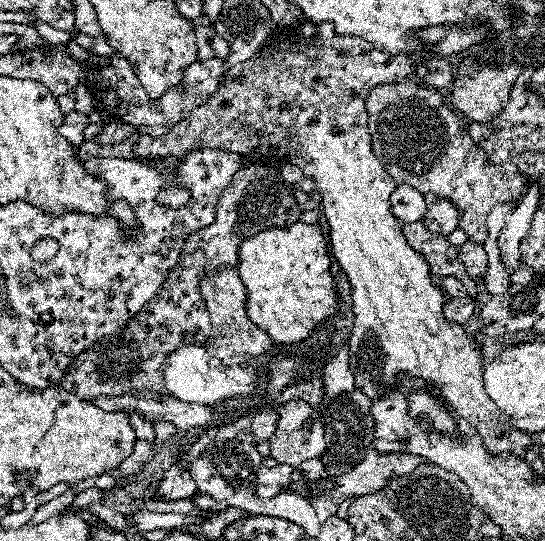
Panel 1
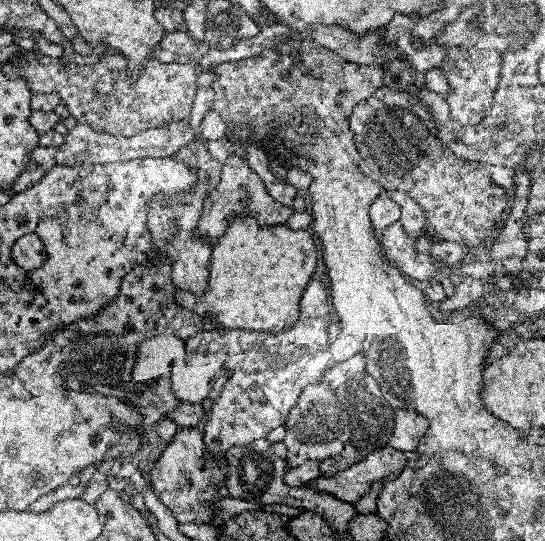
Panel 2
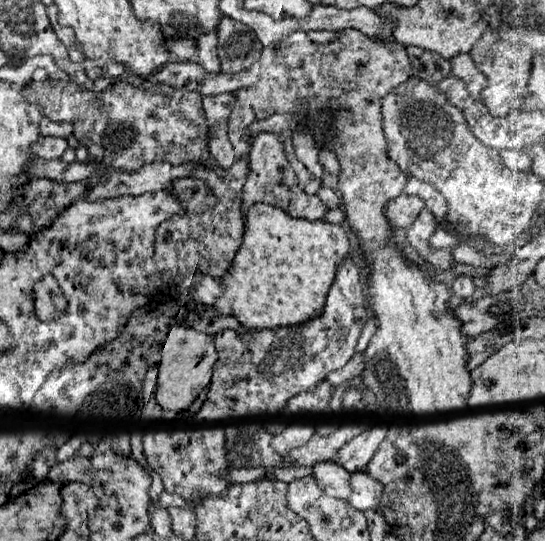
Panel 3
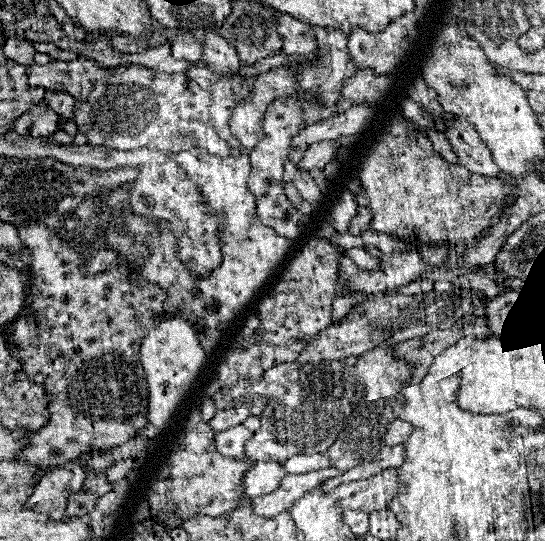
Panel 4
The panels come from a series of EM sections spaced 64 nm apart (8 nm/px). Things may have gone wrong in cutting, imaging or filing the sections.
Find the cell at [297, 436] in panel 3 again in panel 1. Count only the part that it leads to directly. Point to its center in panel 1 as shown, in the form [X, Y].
[272, 481]

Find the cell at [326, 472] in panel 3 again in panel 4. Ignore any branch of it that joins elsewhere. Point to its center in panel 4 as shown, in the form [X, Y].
[358, 521]

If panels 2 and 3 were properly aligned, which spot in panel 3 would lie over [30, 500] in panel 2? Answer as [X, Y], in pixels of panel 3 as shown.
[0, 493]

